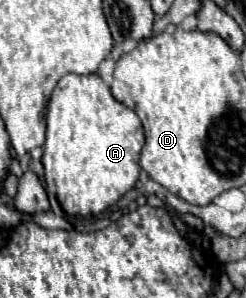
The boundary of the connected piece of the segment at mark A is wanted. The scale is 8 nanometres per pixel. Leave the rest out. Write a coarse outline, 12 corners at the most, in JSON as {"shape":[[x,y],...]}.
{"shape":[[65,75],[43,145],[51,211],[101,217],[139,179],[137,113]]}

